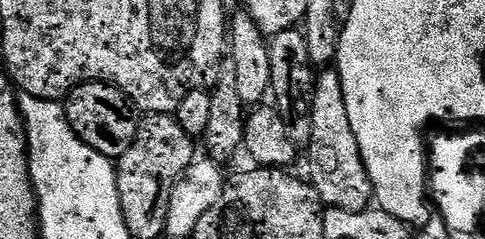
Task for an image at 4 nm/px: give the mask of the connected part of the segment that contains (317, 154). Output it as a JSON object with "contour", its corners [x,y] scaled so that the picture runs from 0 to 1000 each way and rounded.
{"contour":[[[685,280],[670,285],[654,318],[652,356],[643,372],[643,561],[631,636],[635,636],[633,753],[647,782],[647,799],[656,799],[674,870],[746,883],[769,854],[767,753],[755,715],[746,632],[738,615],[738,565],[730,565],[730,531],[722,531],[722,477],[713,469],[713,389],[705,381],[705,331],[699,301]]]}

